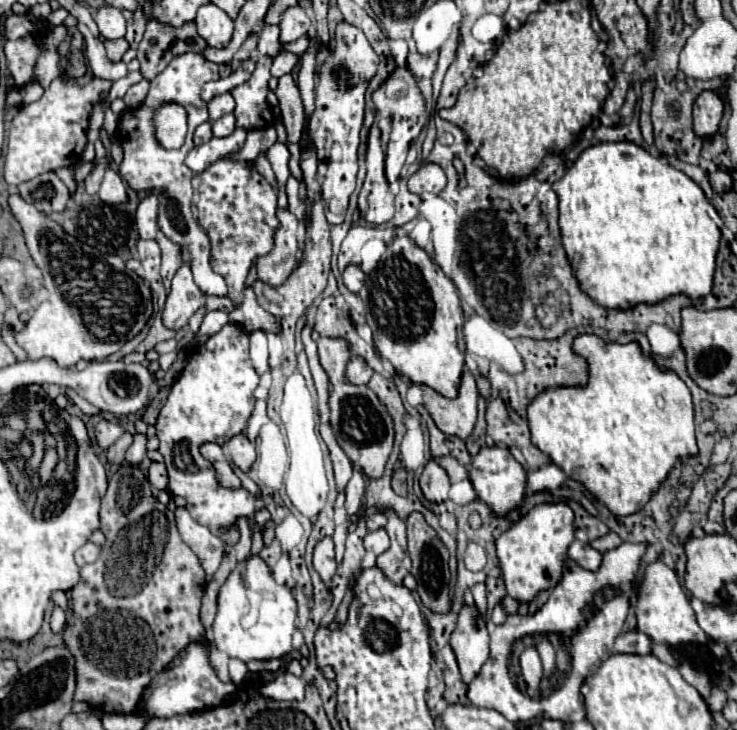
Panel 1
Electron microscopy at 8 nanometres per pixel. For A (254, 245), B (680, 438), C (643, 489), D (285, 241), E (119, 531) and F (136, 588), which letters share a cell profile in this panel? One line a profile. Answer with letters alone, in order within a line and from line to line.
A
B C
D
E F

